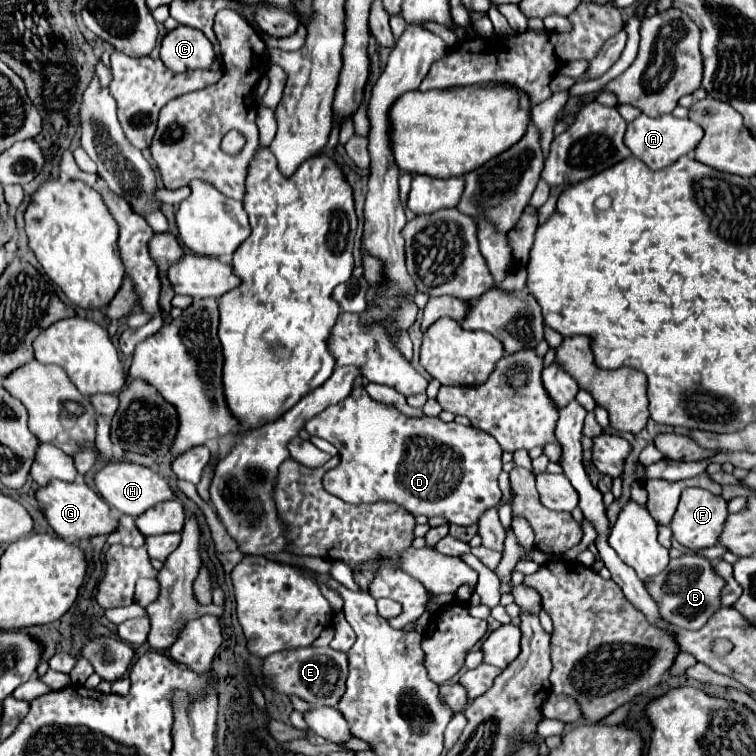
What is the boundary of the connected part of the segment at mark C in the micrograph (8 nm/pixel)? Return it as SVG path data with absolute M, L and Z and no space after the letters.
M178 26L162 38L160 58L168 64L168 68L172 68L172 72L186 72L210 68L216 56L212 42L204 36L204 32L190 26Z

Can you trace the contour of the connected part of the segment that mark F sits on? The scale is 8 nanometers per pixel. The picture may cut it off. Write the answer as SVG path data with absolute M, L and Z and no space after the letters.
M684 488L678 508L674 512L674 518L670 522L672 536L674 536L674 540L678 540L680 544L684 544L690 550L714 546L718 542L726 516L728 516L728 510L726 510L726 500L722 496L716 496L704 488Z

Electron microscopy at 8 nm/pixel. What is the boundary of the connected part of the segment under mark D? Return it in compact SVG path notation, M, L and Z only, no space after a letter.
M354 388L348 398L334 406L328 406L324 412L306 422L306 430L310 436L320 436L338 448L340 464L326 472L324 488L344 502L394 502L412 516L442 516L450 524L472 526L502 498L502 492L498 488L498 476L502 472L502 450L492 436L472 426L466 428L456 422L442 422L440 418L408 418L396 406L372 400L366 388Z

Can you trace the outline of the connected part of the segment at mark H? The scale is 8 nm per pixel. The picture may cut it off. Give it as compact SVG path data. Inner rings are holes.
M110 462L110 464L106 464L96 474L96 488L112 508L116 508L116 510L120 510L122 514L128 514L128 516L140 516L148 508L152 508L152 506L156 506L164 500L172 500L170 496L174 496L174 492L170 492L170 486L162 476L158 476L156 472L152 472L146 466L130 464L130 462Z

